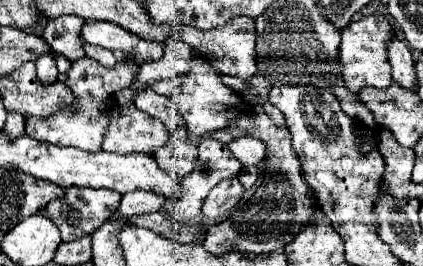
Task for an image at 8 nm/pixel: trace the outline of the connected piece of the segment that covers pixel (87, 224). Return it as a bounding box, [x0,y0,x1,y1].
[46,188,120,242]

